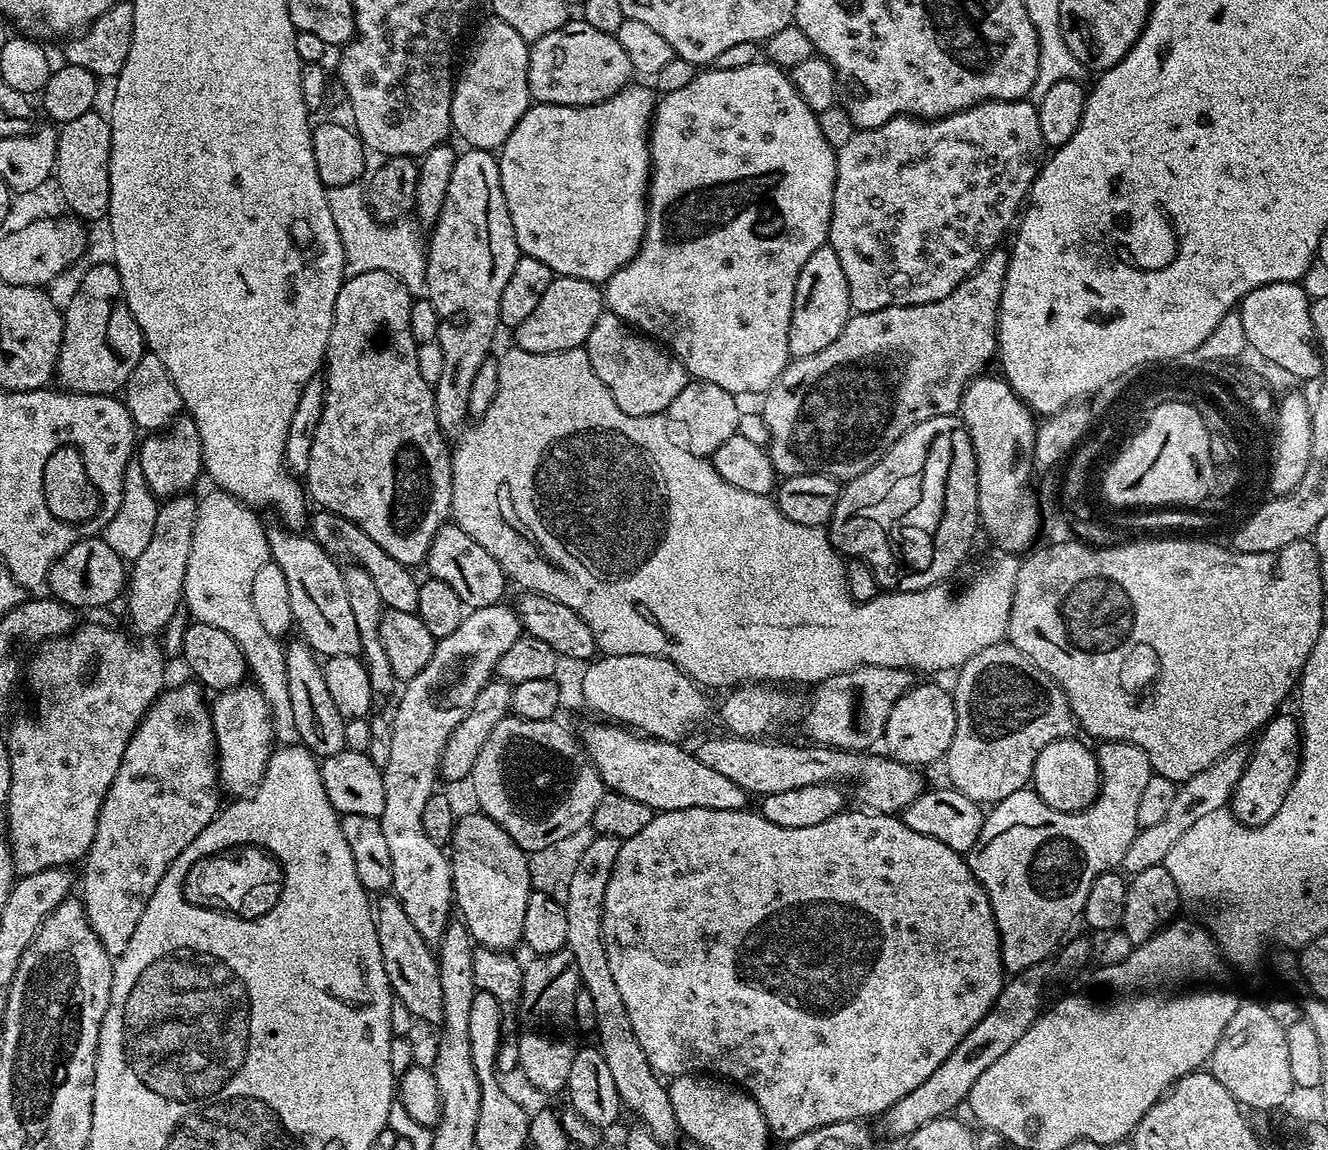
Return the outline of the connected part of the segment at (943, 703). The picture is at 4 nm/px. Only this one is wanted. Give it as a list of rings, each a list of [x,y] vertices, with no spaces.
[[[919,684],[909,688],[894,702],[890,716],[886,718],[882,737],[883,747],[888,747],[885,748],[887,755],[909,766],[943,761],[954,738],[956,725],[956,707],[951,691],[947,687],[939,688],[936,684]]]

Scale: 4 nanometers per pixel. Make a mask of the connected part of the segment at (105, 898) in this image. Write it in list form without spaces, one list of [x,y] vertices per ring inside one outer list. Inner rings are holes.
[[[191,683],[180,684],[177,688],[169,687],[161,692],[160,697],[149,706],[148,713],[141,718],[140,725],[132,732],[126,750],[122,754],[122,762],[118,766],[118,774],[114,774],[114,780],[110,782],[110,788],[100,807],[98,822],[94,830],[94,842],[88,848],[88,854],[82,861],[82,867],[84,867],[84,893],[82,893],[84,909],[94,934],[98,934],[102,946],[113,958],[120,956],[122,950],[126,950],[127,944],[130,943],[130,937],[134,935],[134,926],[138,926],[138,918],[142,918],[142,910],[146,910],[146,902],[150,902],[150,894],[154,894],[154,886],[158,886],[158,882],[162,882],[162,874],[166,874],[170,862],[174,862],[174,858],[178,858],[178,854],[182,854],[182,850],[186,850],[186,846],[190,846],[190,842],[194,842],[194,838],[198,838],[198,834],[202,834],[202,830],[206,830],[206,826],[212,821],[212,817],[216,815],[222,804],[222,799],[220,800],[222,792],[218,787],[216,735],[212,729],[210,704],[207,699],[204,701],[205,689],[199,683]]]

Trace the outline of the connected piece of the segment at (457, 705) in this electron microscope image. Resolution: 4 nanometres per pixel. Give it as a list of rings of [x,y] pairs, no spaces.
[[[501,602],[494,606],[473,608],[454,630],[436,642],[432,661],[413,680],[407,681],[399,693],[396,716],[391,717],[394,739],[390,746],[390,762],[383,768],[386,807],[379,816],[383,837],[390,850],[392,863],[391,895],[402,902],[402,910],[429,942],[438,942],[454,912],[452,866],[445,849],[434,846],[422,830],[422,809],[426,798],[437,791],[440,758],[454,726],[466,718],[478,690],[493,679],[496,664],[518,642],[522,634],[515,607]]]

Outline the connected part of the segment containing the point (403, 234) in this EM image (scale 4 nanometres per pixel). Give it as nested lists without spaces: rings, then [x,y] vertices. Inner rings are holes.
[[[359,183],[327,189],[330,214],[334,214],[334,226],[338,226],[338,238],[342,238],[345,277],[366,274],[366,270],[386,270],[394,274],[406,286],[413,298],[427,293],[426,286],[426,240],[421,229],[411,219],[401,218],[395,222],[381,222],[372,214],[366,203],[366,192]]]

